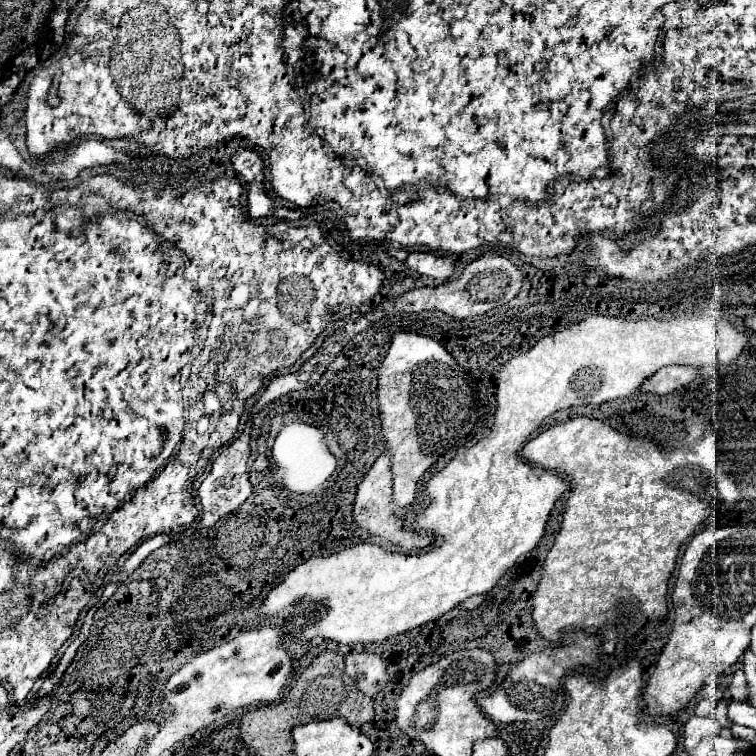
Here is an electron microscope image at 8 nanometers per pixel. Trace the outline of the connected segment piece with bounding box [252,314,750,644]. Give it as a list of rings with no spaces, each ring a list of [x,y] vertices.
[[[592,314],[586,318],[586,336],[572,336],[572,326],[544,336],[528,352],[508,360],[508,364],[504,364],[497,373],[495,382],[498,406],[488,436],[462,454],[456,454],[440,472],[436,472],[426,482],[424,494],[428,504],[424,512],[414,520],[416,530],[426,530],[434,538],[434,544],[426,554],[406,556],[378,552],[380,548],[374,552],[370,544],[356,544],[342,552],[312,556],[310,560],[274,578],[264,602],[258,608],[252,606],[254,620],[286,614],[296,602],[308,598],[318,604],[320,612],[316,614],[316,620],[304,626],[304,632],[296,636],[296,642],[306,644],[310,640],[332,640],[338,644],[368,644],[384,642],[410,632],[430,620],[438,620],[442,614],[450,612],[466,598],[490,592],[502,574],[518,560],[518,556],[530,552],[540,542],[554,502],[568,488],[560,476],[538,466],[528,466],[520,456],[520,450],[528,442],[528,436],[540,426],[546,416],[580,404],[602,404],[614,398],[630,396],[648,376],[670,364],[684,364],[694,368],[730,364],[742,354],[748,342],[748,332],[738,332],[724,318],[716,320],[704,314],[680,314],[674,318],[658,320],[624,320],[616,316]]]

